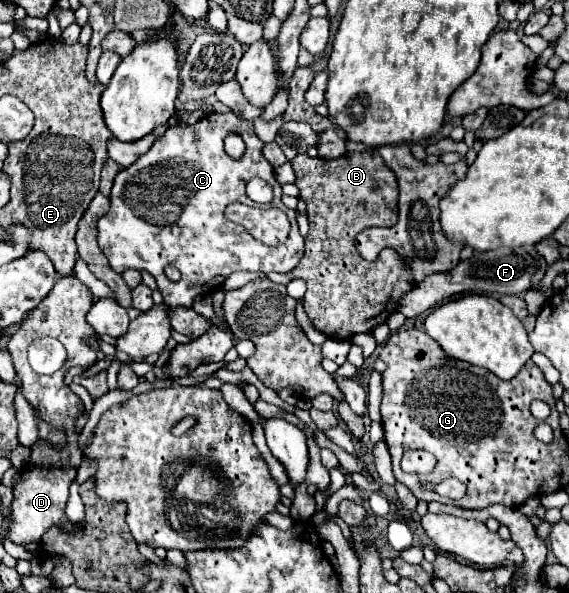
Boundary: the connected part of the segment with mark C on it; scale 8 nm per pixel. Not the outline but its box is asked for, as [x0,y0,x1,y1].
[98,112,304,308]

